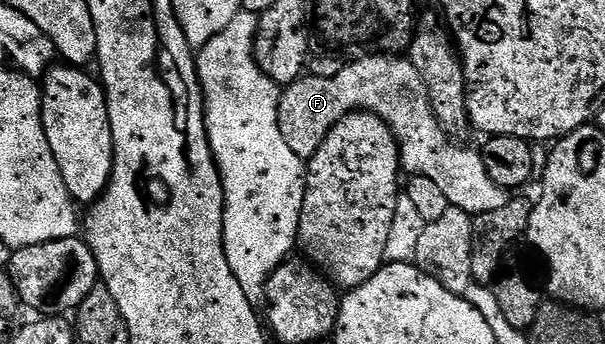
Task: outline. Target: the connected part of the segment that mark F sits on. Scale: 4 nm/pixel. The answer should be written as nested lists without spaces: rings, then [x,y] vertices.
[[[403,55],[379,56],[383,57],[363,57],[352,65],[351,62],[344,64],[343,69],[332,77],[304,75],[282,90],[279,126],[293,155],[309,159],[317,147],[321,147],[331,128],[350,113],[376,113],[395,133],[402,172],[433,179],[433,183],[441,186],[452,209],[474,215],[505,207],[508,190],[493,181],[485,169],[482,152],[478,148],[462,149],[451,134],[440,127],[427,97],[425,83],[421,75],[417,75],[417,67]]]

